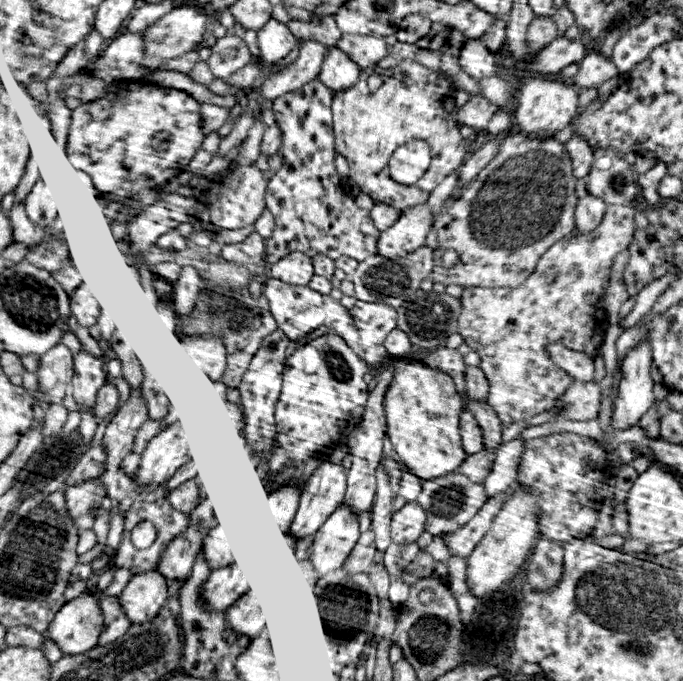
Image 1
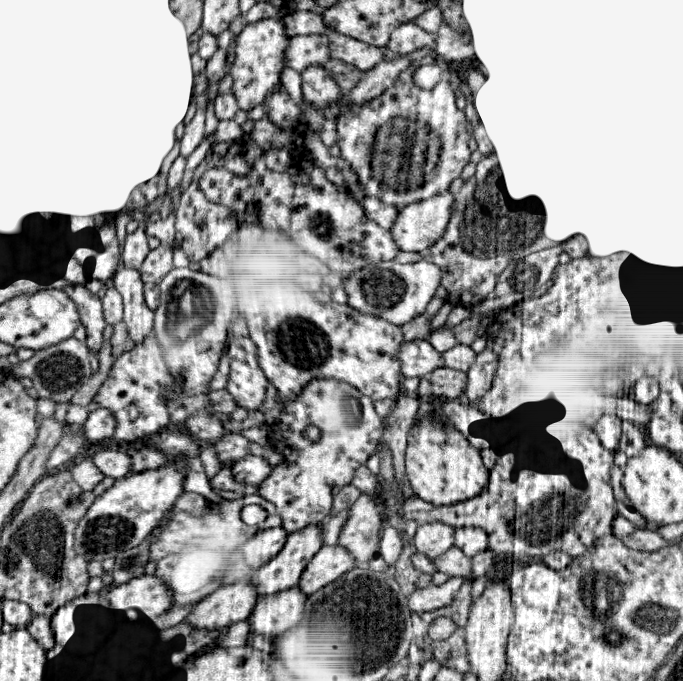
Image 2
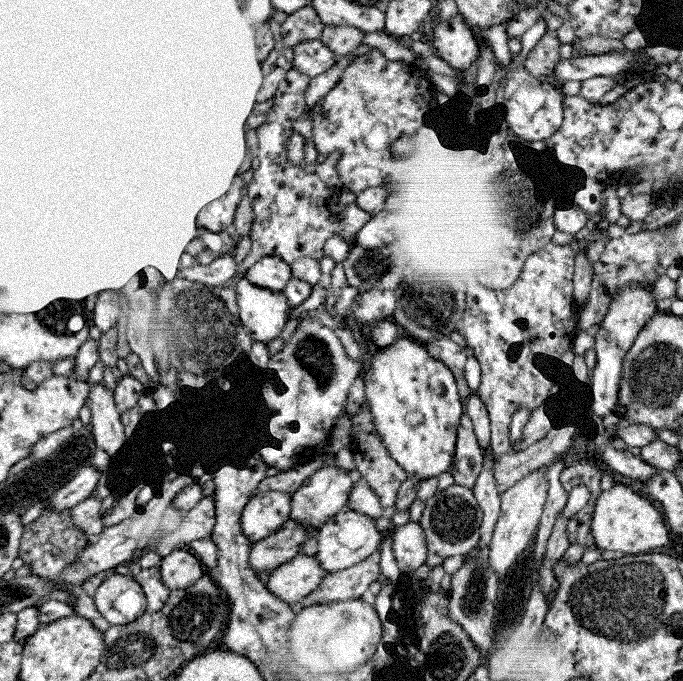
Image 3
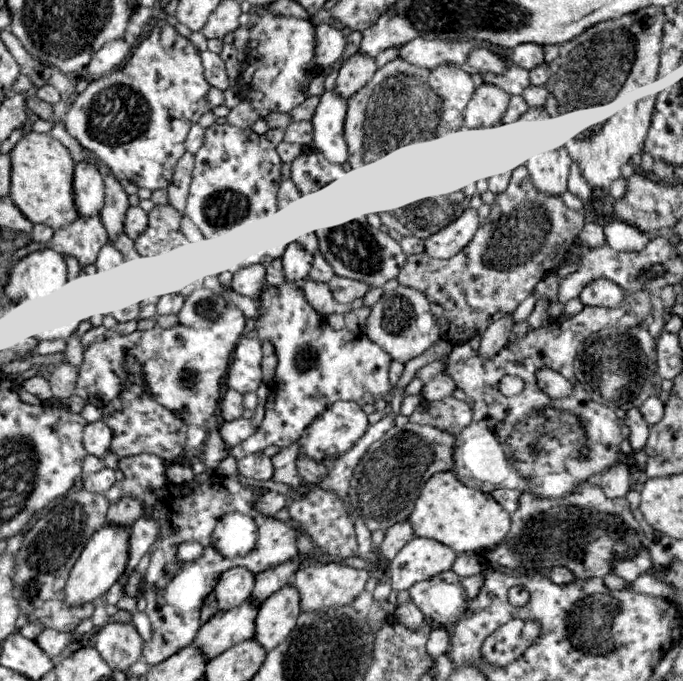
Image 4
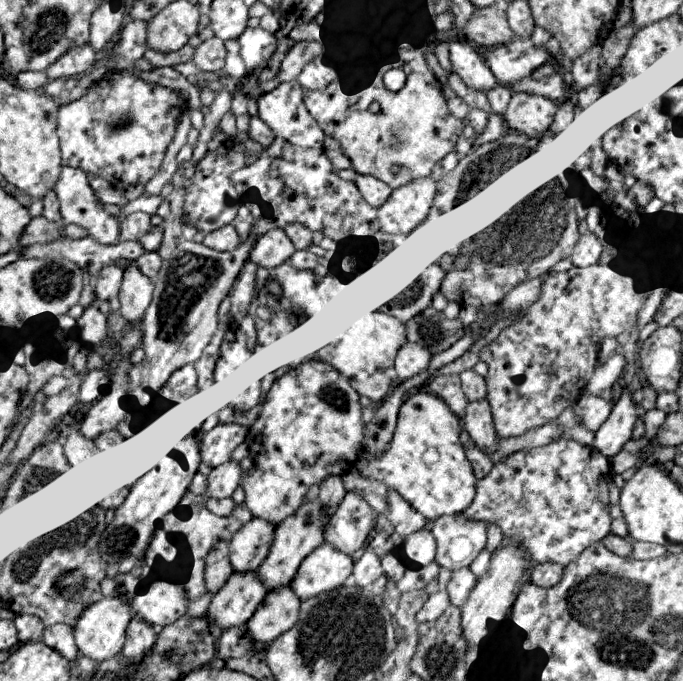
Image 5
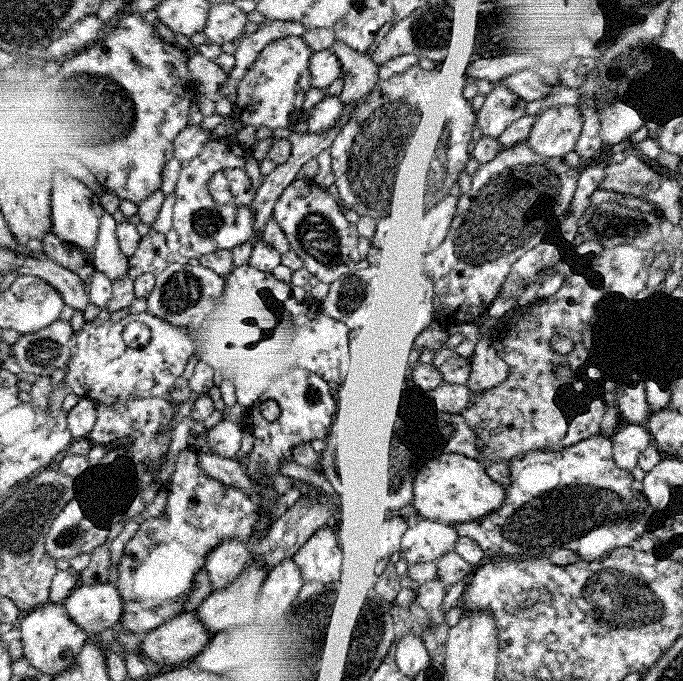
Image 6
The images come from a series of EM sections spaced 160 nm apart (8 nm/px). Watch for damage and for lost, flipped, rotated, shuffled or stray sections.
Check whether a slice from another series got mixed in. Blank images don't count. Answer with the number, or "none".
none

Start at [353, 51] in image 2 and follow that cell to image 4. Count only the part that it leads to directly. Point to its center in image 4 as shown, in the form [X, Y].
[356, 72]

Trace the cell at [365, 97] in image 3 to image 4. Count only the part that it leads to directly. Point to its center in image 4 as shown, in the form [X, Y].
[399, 127]

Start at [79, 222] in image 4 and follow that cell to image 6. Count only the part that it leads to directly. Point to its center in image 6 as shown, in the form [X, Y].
[70, 258]

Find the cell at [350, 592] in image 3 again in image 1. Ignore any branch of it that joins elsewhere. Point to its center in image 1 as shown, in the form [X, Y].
[362, 555]

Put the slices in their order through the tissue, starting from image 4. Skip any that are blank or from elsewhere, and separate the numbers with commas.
4, 6, 2, 5, 1, 3

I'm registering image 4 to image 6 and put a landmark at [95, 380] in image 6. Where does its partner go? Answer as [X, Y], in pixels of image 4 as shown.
[114, 393]

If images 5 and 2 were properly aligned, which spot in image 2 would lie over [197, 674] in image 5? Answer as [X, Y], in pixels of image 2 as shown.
[205, 654]

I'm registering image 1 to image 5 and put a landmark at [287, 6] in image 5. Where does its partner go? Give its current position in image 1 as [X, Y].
[309, 8]

